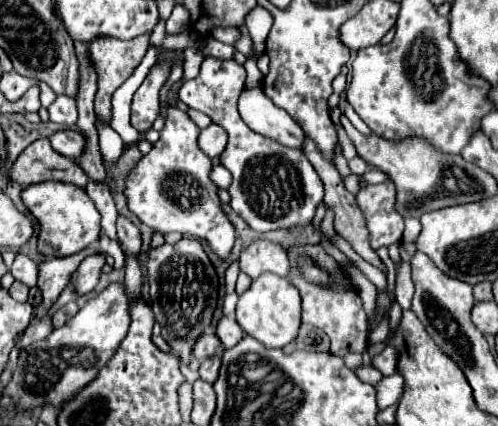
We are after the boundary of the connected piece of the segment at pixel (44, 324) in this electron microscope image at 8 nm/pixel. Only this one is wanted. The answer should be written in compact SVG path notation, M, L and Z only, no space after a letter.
M33 312L31 315L31 321L29 321L25 333L21 335L17 347L23 349L23 347L27 347L29 343L47 337L51 331L53 331L53 325L51 325L51 317L49 317L49 313L45 313L41 319L37 319L37 317L35 317L35 312Z

